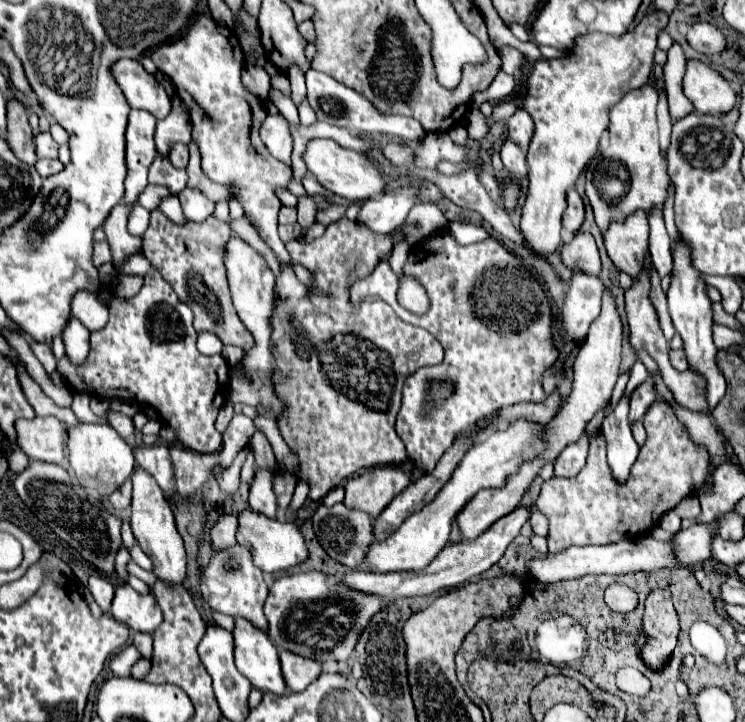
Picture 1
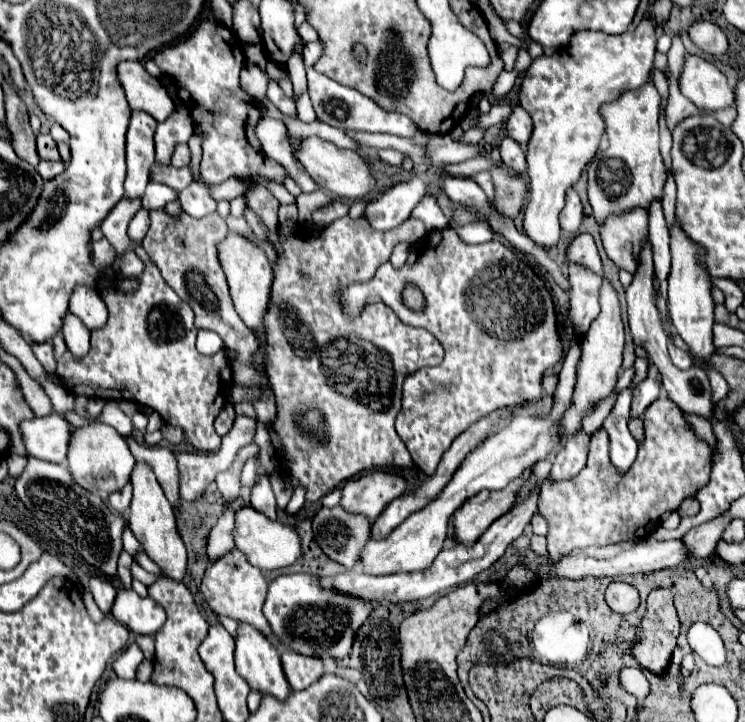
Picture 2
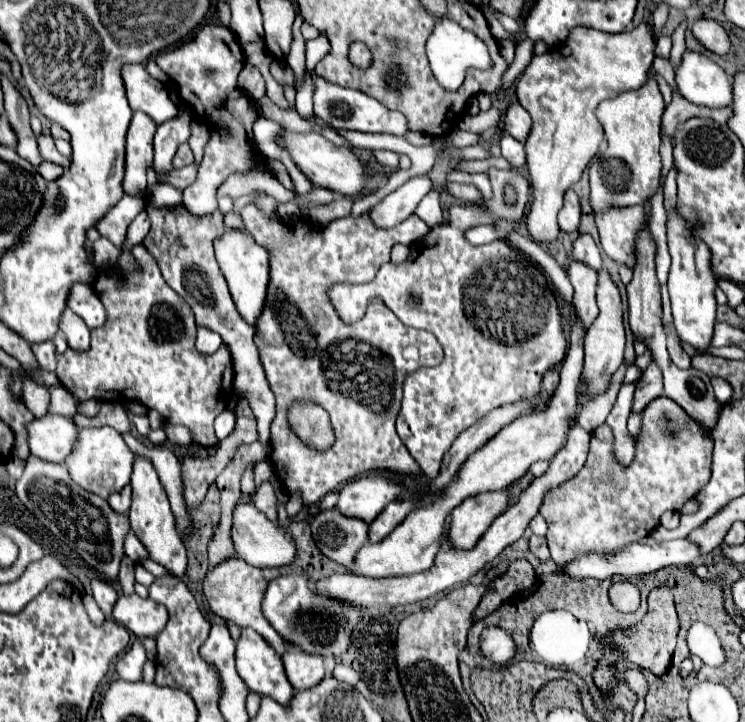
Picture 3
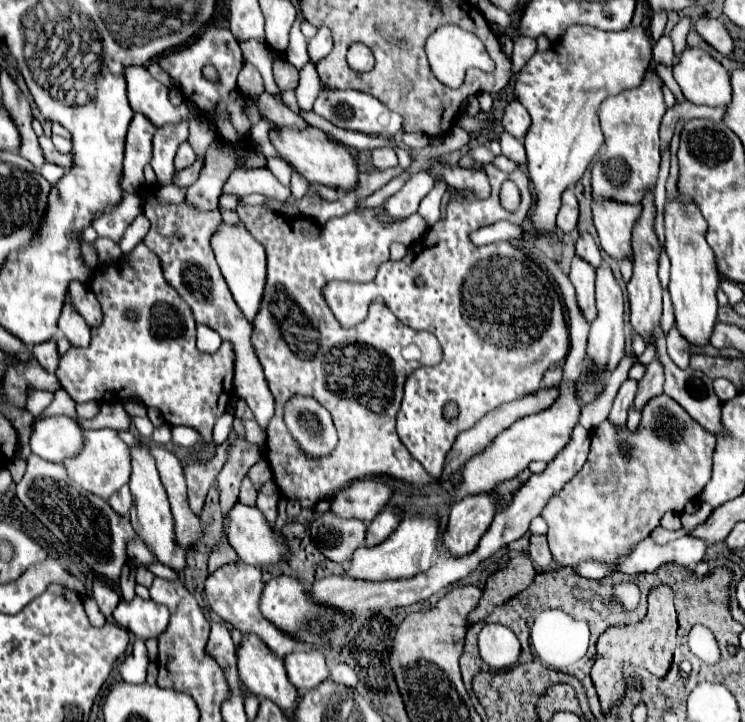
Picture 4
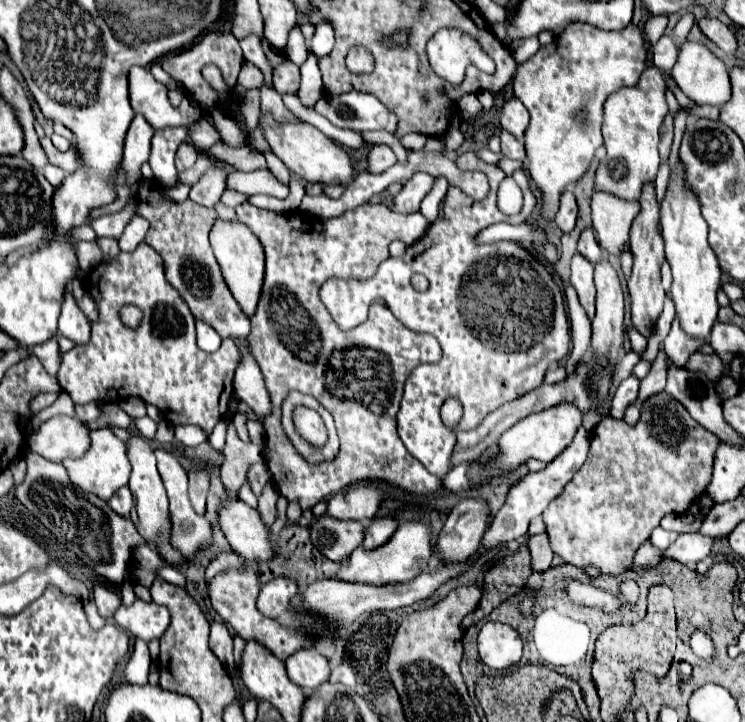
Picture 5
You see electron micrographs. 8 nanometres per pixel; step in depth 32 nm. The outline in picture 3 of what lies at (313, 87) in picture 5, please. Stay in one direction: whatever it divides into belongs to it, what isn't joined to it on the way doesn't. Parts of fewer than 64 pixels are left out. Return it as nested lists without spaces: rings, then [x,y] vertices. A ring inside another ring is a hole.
[[[306,74],[302,88],[296,92],[296,112],[300,114],[302,120],[310,120],[314,116],[312,112],[312,84],[310,84],[310,76]]]

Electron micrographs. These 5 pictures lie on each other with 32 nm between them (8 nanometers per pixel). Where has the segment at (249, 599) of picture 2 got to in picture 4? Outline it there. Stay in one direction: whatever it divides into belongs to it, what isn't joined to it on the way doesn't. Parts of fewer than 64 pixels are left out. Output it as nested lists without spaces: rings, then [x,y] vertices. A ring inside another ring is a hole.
[[[232,562],[232,564],[226,564],[222,568],[218,568],[214,574],[210,574],[206,578],[206,584],[204,584],[204,592],[206,592],[206,598],[210,602],[210,608],[230,626],[238,628],[242,634],[246,632],[254,632],[258,634],[274,652],[278,658],[284,658],[286,654],[290,654],[298,642],[294,638],[290,638],[288,634],[280,632],[270,620],[266,620],[258,608],[258,602],[260,602],[260,594],[258,594],[258,580],[262,580],[262,570],[260,568],[254,568],[254,566],[248,566],[244,562]]]

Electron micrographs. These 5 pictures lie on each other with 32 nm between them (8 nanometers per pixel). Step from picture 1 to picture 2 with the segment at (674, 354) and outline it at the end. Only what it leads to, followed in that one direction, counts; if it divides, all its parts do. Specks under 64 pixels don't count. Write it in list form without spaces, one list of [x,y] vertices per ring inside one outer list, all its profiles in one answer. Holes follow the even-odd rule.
[[[670,344],[670,358],[672,358],[672,364],[676,366],[676,368],[680,368],[680,370],[688,370],[690,368],[690,358],[688,358],[688,354],[684,352],[684,350],[678,350],[678,348],[674,348],[672,344]]]

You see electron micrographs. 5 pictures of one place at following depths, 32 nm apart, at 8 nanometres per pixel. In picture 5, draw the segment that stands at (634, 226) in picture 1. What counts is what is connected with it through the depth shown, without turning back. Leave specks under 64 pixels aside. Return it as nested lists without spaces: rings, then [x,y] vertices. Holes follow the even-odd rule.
[[[596,192],[592,196],[592,222],[600,246],[614,256],[630,250],[628,234],[632,220],[638,216],[640,204],[620,200],[606,192]]]

